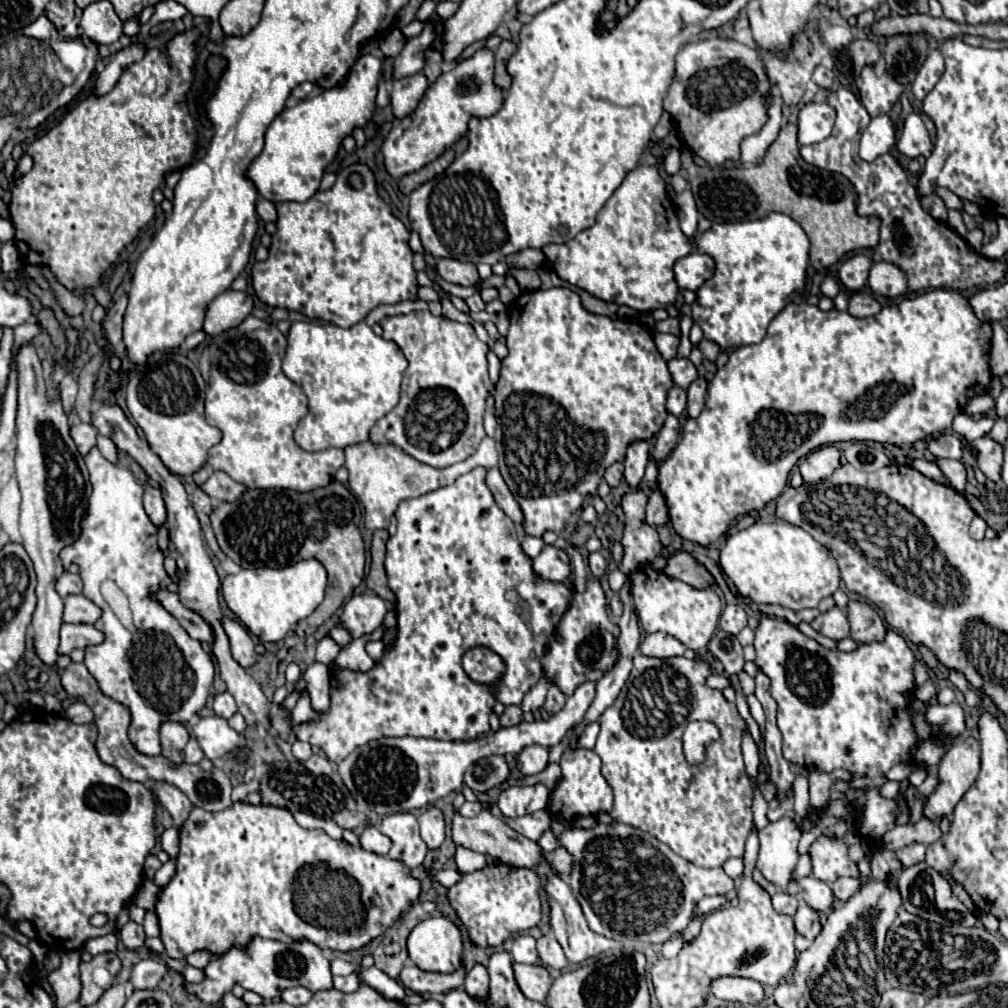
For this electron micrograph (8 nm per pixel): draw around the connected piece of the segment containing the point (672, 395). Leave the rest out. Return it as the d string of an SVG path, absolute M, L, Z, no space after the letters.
M673 386L667 394L667 412L679 416L687 408L687 392L679 386Z

